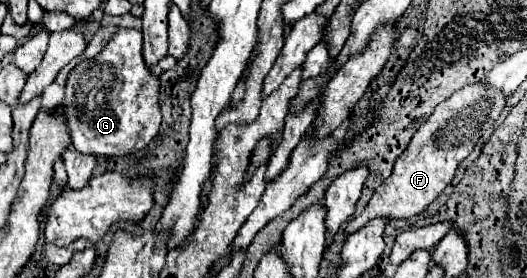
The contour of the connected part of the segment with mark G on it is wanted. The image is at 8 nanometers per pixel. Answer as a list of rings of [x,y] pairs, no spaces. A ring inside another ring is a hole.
[[[120,28],[110,40],[110,44],[92,62],[86,60],[82,66],[76,66],[68,76],[66,96],[62,106],[66,112],[72,146],[78,152],[90,154],[94,158],[116,158],[132,154],[136,150],[144,150],[160,128],[162,116],[158,106],[158,94],[160,94],[160,80],[148,70],[142,58],[142,32]]]

